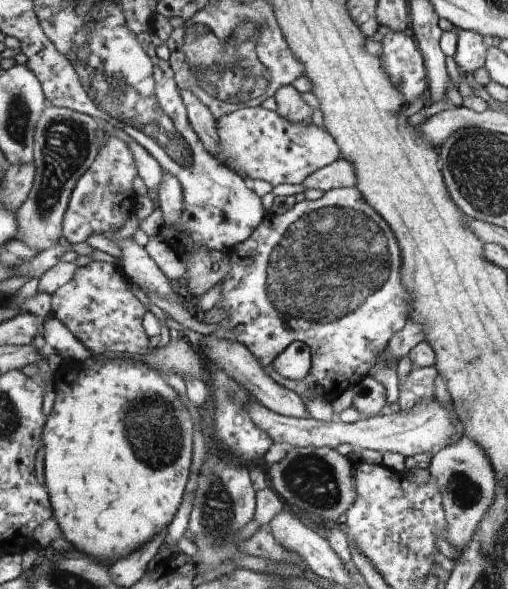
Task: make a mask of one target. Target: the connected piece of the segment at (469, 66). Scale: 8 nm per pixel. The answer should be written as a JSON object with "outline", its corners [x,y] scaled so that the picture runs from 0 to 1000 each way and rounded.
{"outline":[[[906,51],[900,58],[892,102],[913,126],[929,126],[937,115],[951,112],[955,88],[965,66],[933,53]]]}

